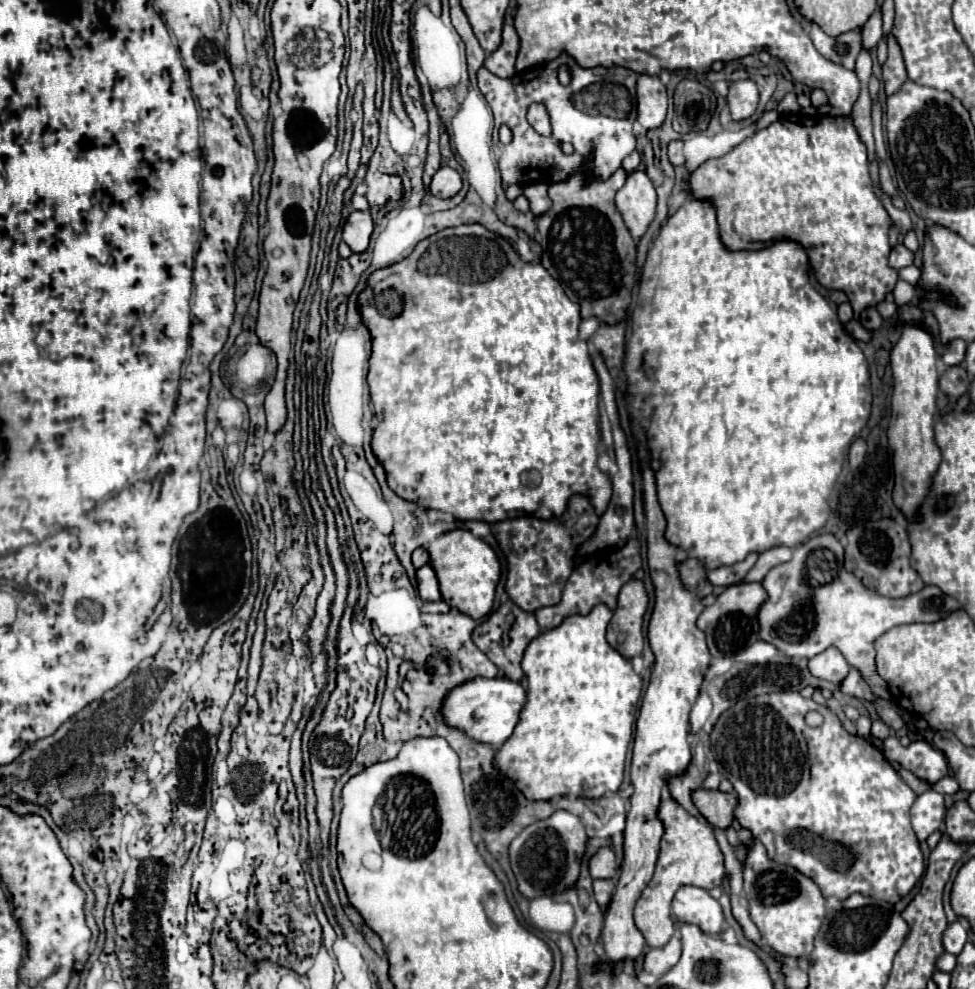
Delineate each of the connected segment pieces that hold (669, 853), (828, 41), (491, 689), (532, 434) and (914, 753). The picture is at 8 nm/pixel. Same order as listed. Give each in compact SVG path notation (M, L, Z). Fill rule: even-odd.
M663 796L659 814L661 814L661 820L665 822L665 834L661 840L657 870L655 870L653 882L649 882L649 886L643 890L635 906L635 922L637 926L641 926L641 932L645 934L645 940L651 948L665 946L675 932L671 902L675 892L681 886L697 886L703 890L711 890L715 886L721 886L725 878L723 854L719 850L719 844L711 826L701 824L697 818L693 818L689 812L677 806L677 802L673 802L671 796Z
M811 24L809 36L815 44L815 48L829 58L831 62L837 62L849 70L855 68L855 60L861 52L861 34L851 30L851 36L827 36L817 24Z
M475 678L445 698L445 718L449 718L449 726L461 726L477 742L489 742L493 748L501 748L513 734L525 702L527 690L519 682L507 678Z
M465 224L465 226L457 226L457 228L445 228L441 232L437 232L435 236L431 238L425 238L421 240L415 250L401 262L393 264L393 266L387 266L387 268L381 268L377 272L371 274L369 278L369 286L367 290L359 296L359 304L361 304L361 312L363 312L363 320L367 322L369 330L371 330L371 338L373 338L373 352L371 352L371 360L369 360L369 376L367 376L367 382L369 382L369 388L371 388L371 402L375 406L375 416L377 416L377 426L375 426L375 432L373 432L373 452L377 454L377 458L381 458L381 464L385 466L387 470L387 478L389 478L389 488L409 500L409 502L415 502L419 504L421 508L435 508L435 510L441 510L441 512L449 512L453 514L457 520L485 520L485 522L501 522L505 518L515 518L515 516L521 516L521 514L529 514L529 516L535 516L535 518L541 518L541 520L549 520L549 518L559 518L565 510L567 510L567 502L573 494L585 494L589 496L591 504L595 506L597 514L601 516L609 504L609 498L611 498L611 482L609 482L609 476L605 472L601 472L597 468L597 458L599 458L599 378L597 378L597 372L593 368L593 362L591 362L591 356L589 356L589 348L587 348L587 342L579 338L579 324L581 324L581 314L579 314L579 306L575 302L571 302L567 298L567 294L563 292L561 284L541 266L541 264L529 264L529 262L523 262L521 256L515 252L515 248L503 240L501 236L497 236L495 232L487 230L485 226L481 224ZM439 238L453 238L453 278L451 278L451 264L445 264L449 266L449 274L443 274L443 266L437 266L437 272L433 268L429 270L419 270L421 268L421 258L429 252L429 246L431 242L439 240Z
M889 736L883 740L883 754L889 762L899 762L903 768L909 768L913 774L931 784L949 774L945 756L939 750L933 750L927 742L913 742L905 748L895 736Z

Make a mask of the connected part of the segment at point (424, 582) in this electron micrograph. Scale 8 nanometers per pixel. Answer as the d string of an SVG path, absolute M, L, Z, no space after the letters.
M425 564L423 568L417 570L417 582L419 582L419 596L421 596L425 602L441 600L439 580L437 580L435 570L433 570L431 564Z

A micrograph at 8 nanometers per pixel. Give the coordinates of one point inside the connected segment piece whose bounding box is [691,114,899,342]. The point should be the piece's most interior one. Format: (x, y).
(805, 180)

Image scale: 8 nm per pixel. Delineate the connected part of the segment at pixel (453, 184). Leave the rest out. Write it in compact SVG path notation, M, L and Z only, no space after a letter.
M443 164L439 168L439 172L433 176L429 192L437 198L453 198L461 190L461 186L463 186L461 174L457 170L449 168L447 164Z

